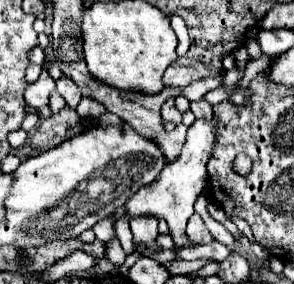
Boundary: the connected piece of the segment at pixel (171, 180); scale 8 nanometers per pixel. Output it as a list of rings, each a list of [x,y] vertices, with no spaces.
[[[195,120],[189,130],[187,130],[187,140],[179,152],[179,158],[175,158],[173,162],[167,162],[163,172],[147,186],[143,186],[135,196],[131,196],[131,200],[125,202],[125,206],[115,210],[115,218],[119,218],[123,212],[127,212],[129,216],[157,216],[163,218],[169,226],[169,232],[173,239],[173,250],[179,252],[189,244],[189,238],[185,234],[185,226],[187,220],[191,218],[193,204],[197,200],[197,196],[205,190],[205,182],[207,182],[207,160],[211,158],[211,152],[215,148],[215,120]]]

